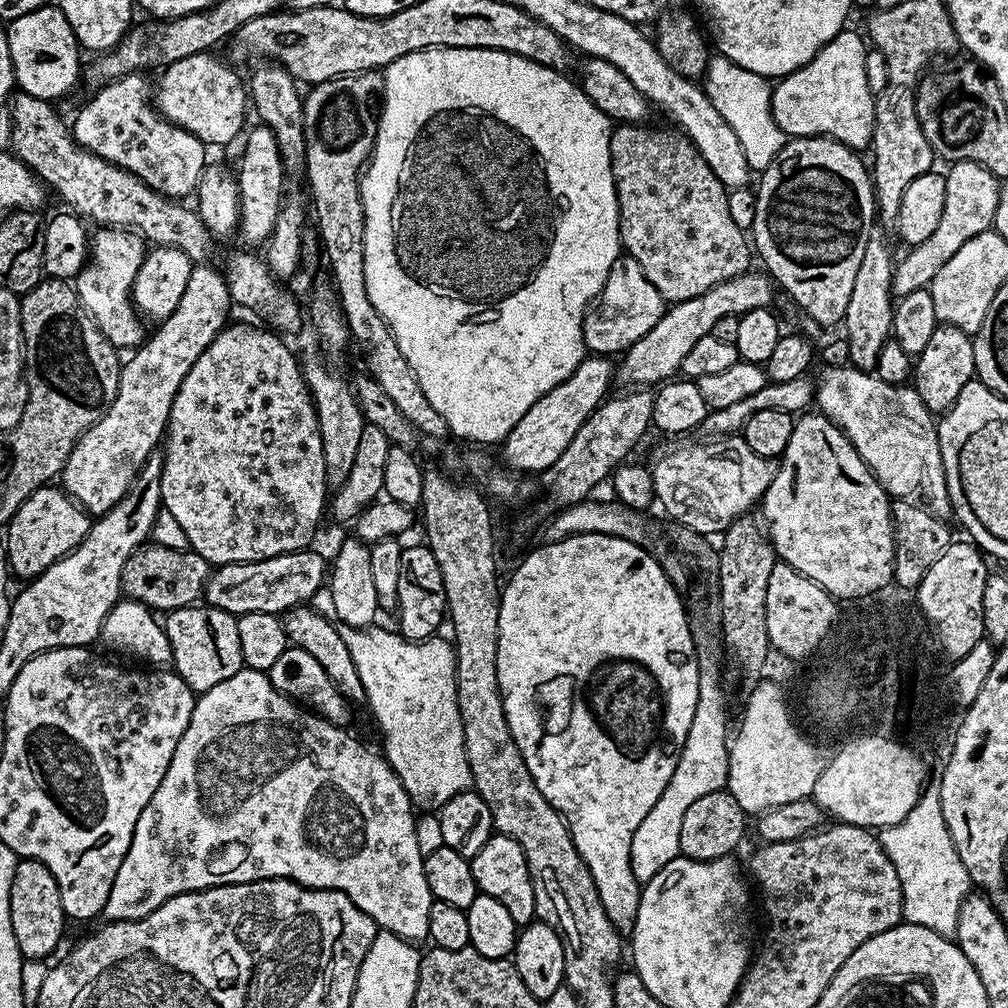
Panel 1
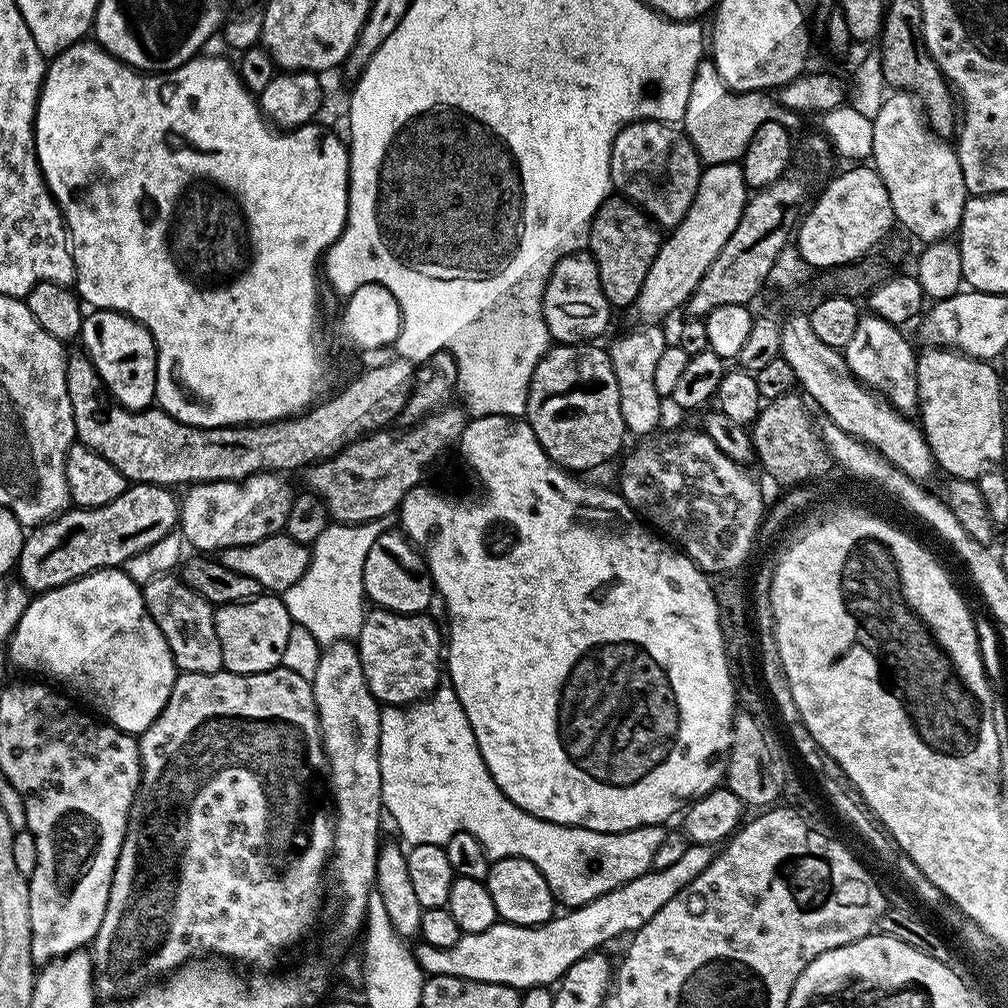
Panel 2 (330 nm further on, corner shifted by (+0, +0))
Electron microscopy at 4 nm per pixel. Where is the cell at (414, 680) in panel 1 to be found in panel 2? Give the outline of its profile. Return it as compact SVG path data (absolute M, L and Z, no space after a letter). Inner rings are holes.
M438 686L429 696L425 696L423 700L417 700L415 704L388 706L381 711L379 726L379 770L381 771L382 777L383 811L387 815L388 812L392 815L392 820L396 823L397 830L400 831L401 838L399 837L399 839L405 845L439 844L442 846L450 838L454 838L454 834L458 834L459 832L474 834L474 838L478 838L478 842L482 842L486 854L493 861L505 860L511 856L517 856L533 864L542 874L542 878L546 878L553 897L559 903L561 900L565 904L563 907L568 910L580 908L583 904L590 903L594 898L598 898L602 894L606 894L610 890L614 890L618 886L622 886L626 882L638 878L642 873L649 871L652 868L654 850L658 850L658 846L661 844L665 833L665 829L659 824L651 824L645 828L635 828L629 832L595 832L594 830L586 830L585 828L572 828L569 824L555 824L549 820L538 818L534 814L522 810L514 802L510 802L510 798L506 798L506 794L502 794L502 790L494 782L494 778L490 774L490 770L486 766L486 762L476 745L474 730L470 726L470 718L466 718L466 710L462 710L462 702L458 702L458 694L454 694L451 686Z

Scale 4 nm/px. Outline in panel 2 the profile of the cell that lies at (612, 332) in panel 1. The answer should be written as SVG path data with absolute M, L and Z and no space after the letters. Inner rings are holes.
M581 250L562 258L548 279L544 291L544 321L556 344L582 344L595 341L608 328L610 305L598 278L598 266L591 252Z

